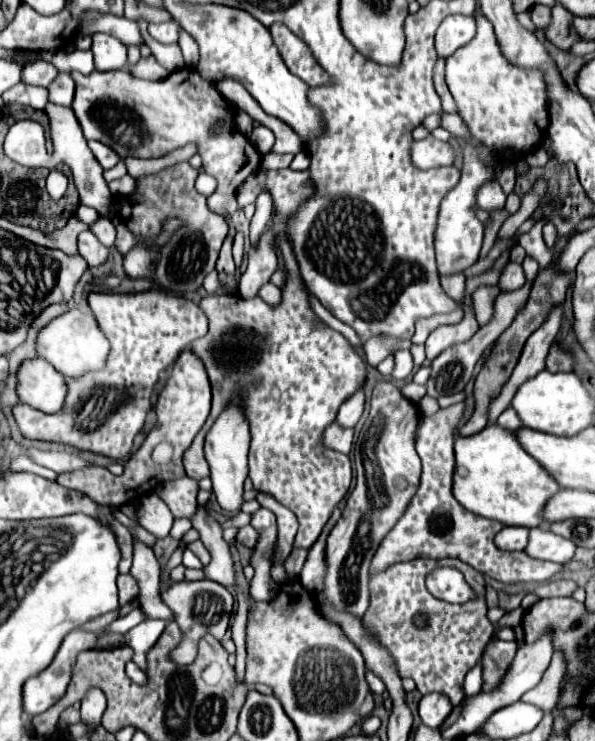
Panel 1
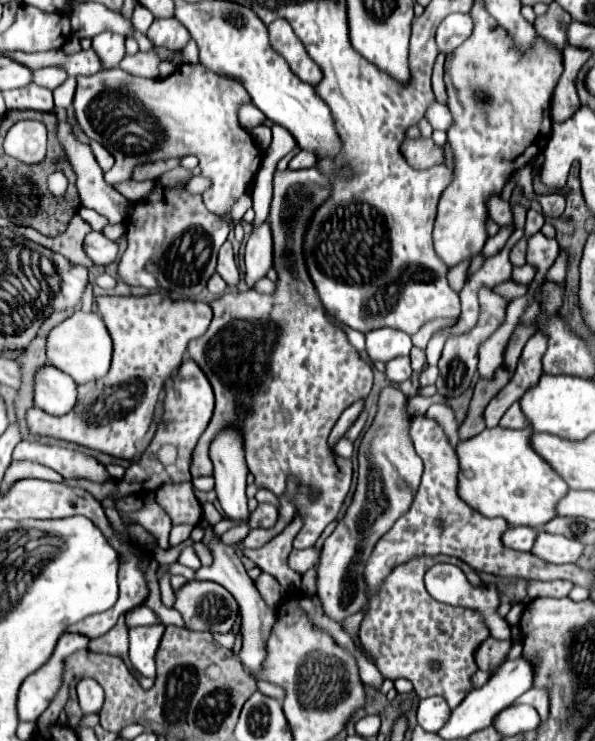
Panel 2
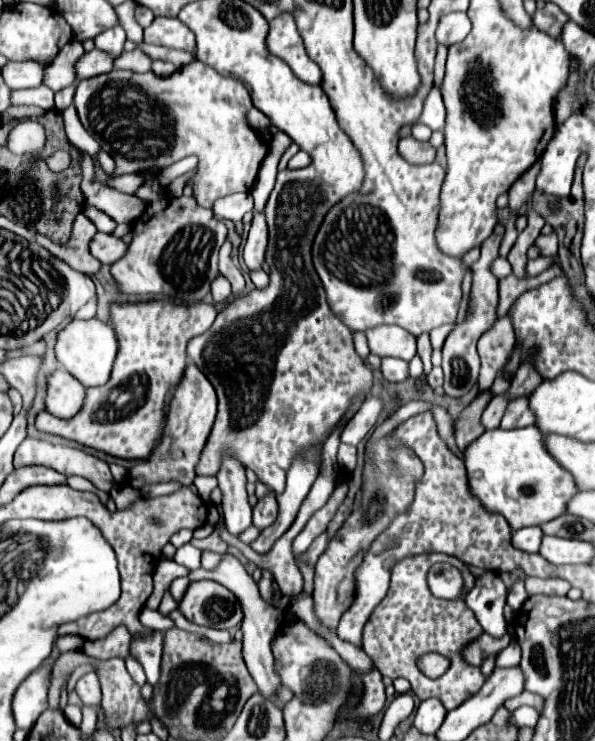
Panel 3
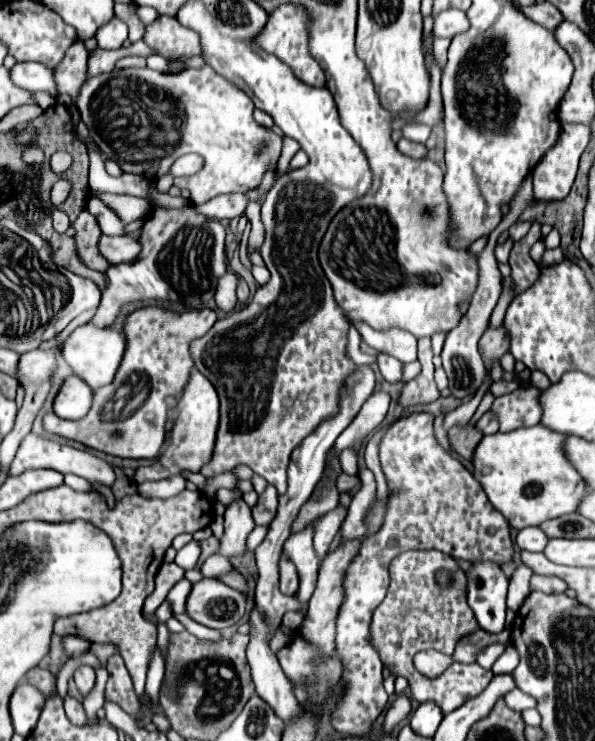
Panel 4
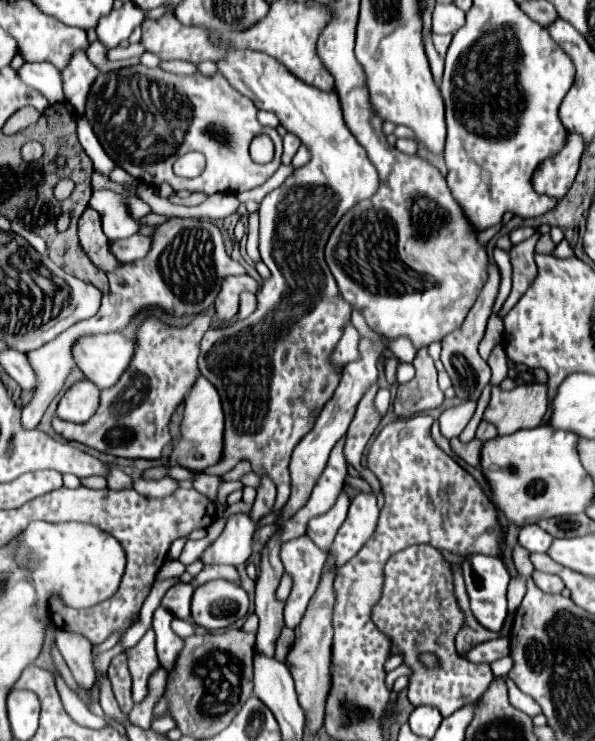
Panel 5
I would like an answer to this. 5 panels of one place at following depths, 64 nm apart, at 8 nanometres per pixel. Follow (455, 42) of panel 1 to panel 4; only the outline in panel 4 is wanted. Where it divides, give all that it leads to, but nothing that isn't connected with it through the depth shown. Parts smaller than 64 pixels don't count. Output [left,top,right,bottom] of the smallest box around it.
[434,10,470,38]

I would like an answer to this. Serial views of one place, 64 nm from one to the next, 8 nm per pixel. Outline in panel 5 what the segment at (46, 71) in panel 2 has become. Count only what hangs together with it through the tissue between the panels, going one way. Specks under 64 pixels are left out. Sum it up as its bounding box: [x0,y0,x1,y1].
[62,52,98,114]

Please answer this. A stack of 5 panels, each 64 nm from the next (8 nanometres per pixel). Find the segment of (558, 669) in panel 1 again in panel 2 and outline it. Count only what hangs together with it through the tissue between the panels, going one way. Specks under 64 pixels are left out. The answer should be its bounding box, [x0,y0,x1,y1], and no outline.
[516,688,550,718]

